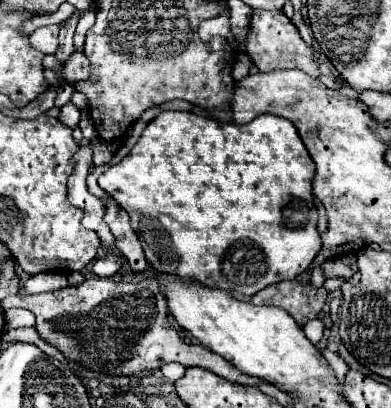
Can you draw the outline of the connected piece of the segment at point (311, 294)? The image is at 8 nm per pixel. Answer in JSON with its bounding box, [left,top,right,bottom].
[249,280,327,326]

